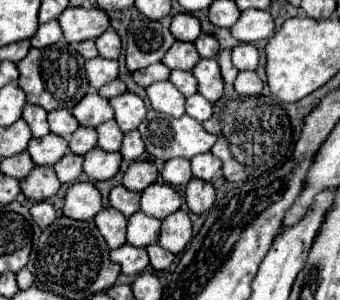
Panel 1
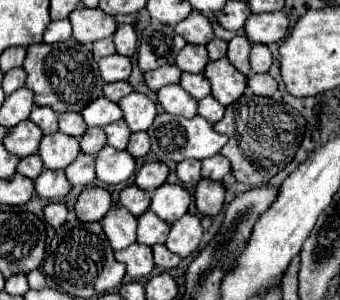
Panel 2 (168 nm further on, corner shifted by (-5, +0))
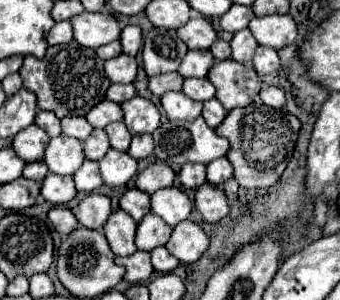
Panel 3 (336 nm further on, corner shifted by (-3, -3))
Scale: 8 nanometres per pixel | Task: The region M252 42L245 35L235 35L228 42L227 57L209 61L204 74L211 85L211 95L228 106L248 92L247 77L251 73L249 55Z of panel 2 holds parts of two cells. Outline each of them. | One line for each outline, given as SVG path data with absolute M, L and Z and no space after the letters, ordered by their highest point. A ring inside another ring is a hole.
M235 35L228 42L227 58L231 64L241 71L242 74L249 76L251 73L249 55L252 48L252 42L245 35Z
M227 57L209 61L203 72L211 85L211 95L222 104L228 106L237 102L247 89L247 75L234 67Z

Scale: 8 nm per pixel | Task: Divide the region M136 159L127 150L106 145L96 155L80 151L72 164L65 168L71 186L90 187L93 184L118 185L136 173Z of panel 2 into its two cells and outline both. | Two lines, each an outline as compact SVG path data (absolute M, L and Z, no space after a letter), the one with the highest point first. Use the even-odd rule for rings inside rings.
M106 145L95 155L97 181L103 186L124 183L137 169L136 159L127 150L116 150Z
M80 151L72 164L65 168L66 178L71 186L90 187L98 184L95 170L95 155Z

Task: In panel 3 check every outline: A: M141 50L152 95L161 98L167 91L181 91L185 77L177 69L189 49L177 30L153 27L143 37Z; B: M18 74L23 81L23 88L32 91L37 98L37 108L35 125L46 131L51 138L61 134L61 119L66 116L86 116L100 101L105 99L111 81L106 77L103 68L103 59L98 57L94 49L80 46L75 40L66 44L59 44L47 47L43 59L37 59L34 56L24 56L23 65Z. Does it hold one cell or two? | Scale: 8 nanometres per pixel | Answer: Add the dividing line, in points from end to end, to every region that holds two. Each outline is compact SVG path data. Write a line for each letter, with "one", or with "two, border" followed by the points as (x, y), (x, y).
A: two, border (176, 72), (165, 72), (149, 77)
B: two, border (39, 110), (51, 110), (60, 119)

